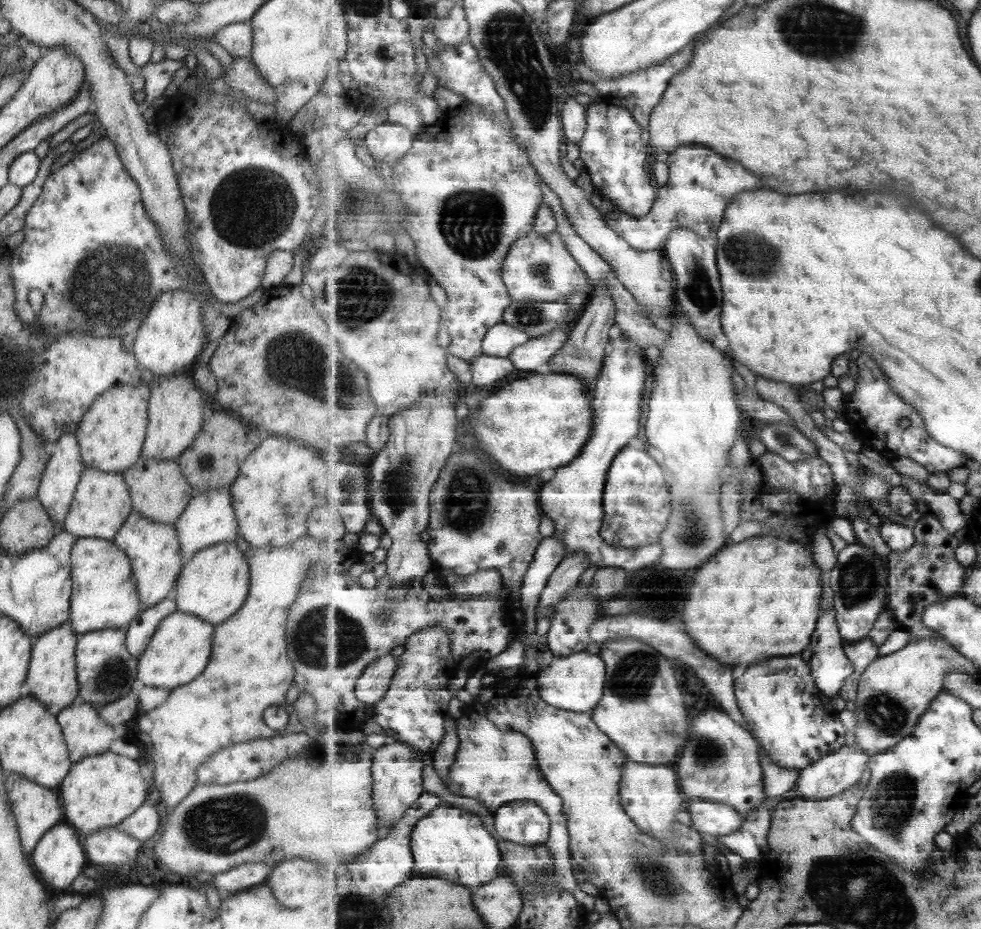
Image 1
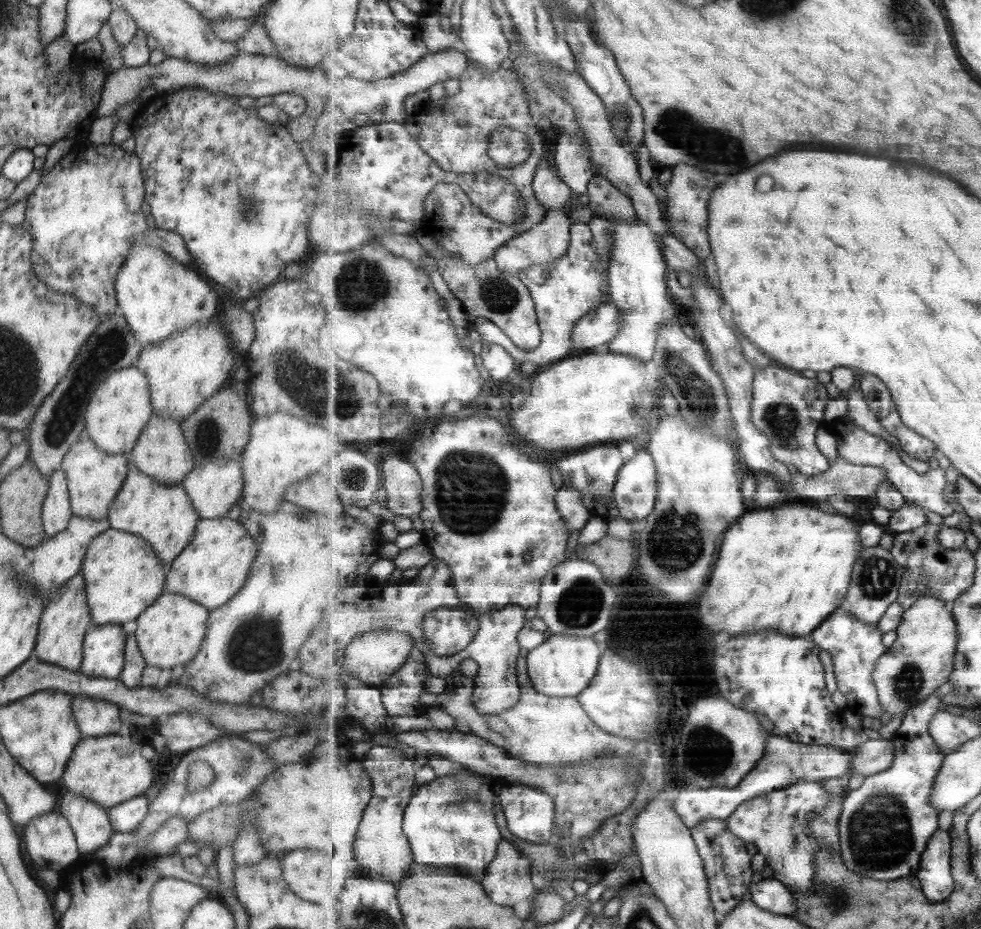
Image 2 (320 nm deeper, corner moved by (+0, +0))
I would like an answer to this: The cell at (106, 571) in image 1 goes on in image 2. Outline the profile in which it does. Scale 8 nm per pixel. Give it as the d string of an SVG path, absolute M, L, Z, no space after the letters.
M109 527L95 536L87 547L79 572L84 576L86 601L93 625L117 623L129 628L165 590L161 561L151 545L136 534Z

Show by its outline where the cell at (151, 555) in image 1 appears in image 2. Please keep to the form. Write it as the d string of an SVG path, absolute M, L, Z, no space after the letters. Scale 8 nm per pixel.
M126 457L127 474L121 489L111 499L107 509L106 520L111 528L124 530L146 540L155 551L164 566L171 561L191 542L199 515L193 510L189 497L181 483L164 485L154 478L143 474Z

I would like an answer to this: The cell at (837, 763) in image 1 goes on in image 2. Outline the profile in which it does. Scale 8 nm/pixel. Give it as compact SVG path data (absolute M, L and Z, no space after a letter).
M893 738L871 739L855 748L853 771L851 776L858 774L865 779L871 774L879 774L893 767L896 757L896 746Z

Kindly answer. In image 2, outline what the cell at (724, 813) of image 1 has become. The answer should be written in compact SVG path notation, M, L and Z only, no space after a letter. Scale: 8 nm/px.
M797 782L791 784L785 790L775 790L771 794L763 794L757 796L753 800L743 802L739 809L728 817L729 830L733 834L737 834L739 838L743 838L745 842L752 843L759 854L765 856L765 862L773 870L774 878L780 880L785 886L793 890L810 890L814 885L814 878L818 872L818 864L816 863L816 854L819 851L817 840L813 836L811 830L812 822L827 809L831 796L820 782Z

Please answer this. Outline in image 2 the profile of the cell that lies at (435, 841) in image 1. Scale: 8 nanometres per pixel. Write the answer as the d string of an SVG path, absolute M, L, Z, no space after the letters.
M469 772L449 774L449 776L436 777L419 787L411 800L411 804L404 816L404 832L409 838L414 850L415 860L423 864L437 866L465 866L469 868L469 876L483 878L485 870L495 860L499 842L502 842L501 830L495 818L495 805L499 804L498 791L491 790L491 782L477 778Z

